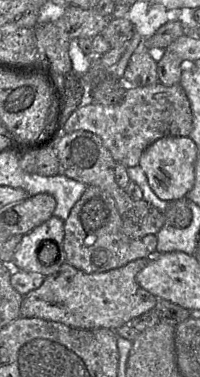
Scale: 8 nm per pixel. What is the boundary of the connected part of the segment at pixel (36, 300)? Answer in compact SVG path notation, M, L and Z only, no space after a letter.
M136 259L122 267L100 273L85 273L65 262L57 272L45 277L39 288L23 296L20 317L40 318L78 329L116 330L125 324L129 324L133 318L154 309L158 299L162 299L142 288L136 280L137 274L147 265L150 259Z

